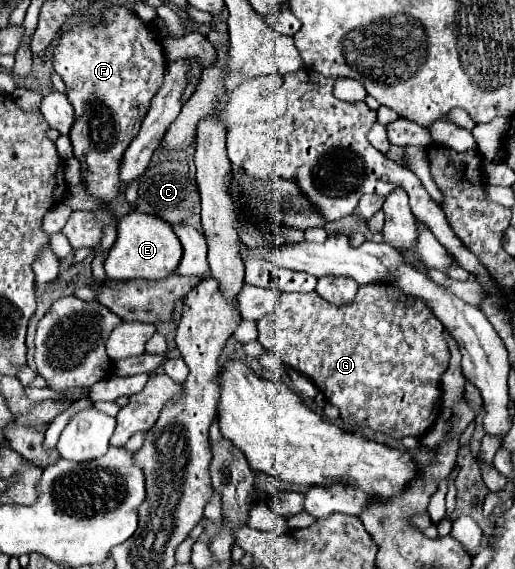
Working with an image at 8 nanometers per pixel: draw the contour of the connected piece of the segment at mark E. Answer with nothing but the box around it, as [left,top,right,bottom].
[105,211,181,281]

